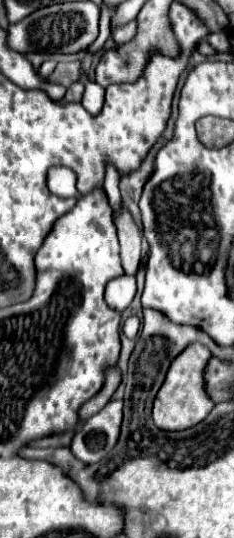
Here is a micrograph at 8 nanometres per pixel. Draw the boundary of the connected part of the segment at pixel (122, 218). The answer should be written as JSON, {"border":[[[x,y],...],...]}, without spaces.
{"border":[[[122,205],[118,215],[114,217],[114,225],[118,229],[118,239],[120,239],[120,257],[122,257],[122,267],[128,275],[136,275],[138,263],[142,257],[140,251],[140,241],[142,241],[142,229],[136,225],[132,219],[130,211]]]}

